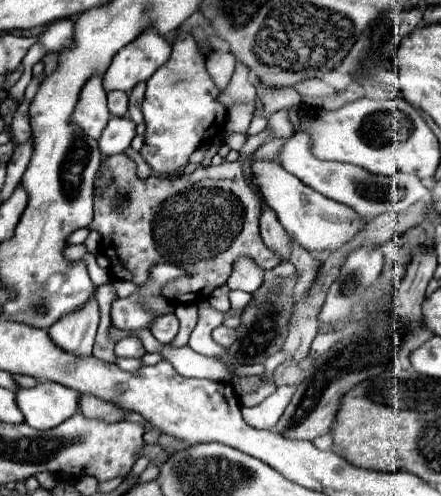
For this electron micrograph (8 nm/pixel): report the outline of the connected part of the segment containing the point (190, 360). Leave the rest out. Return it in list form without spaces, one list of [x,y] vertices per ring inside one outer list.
[[[137,329],[135,335],[143,341],[145,349],[149,353],[161,353],[180,375],[191,375],[191,377],[207,377],[213,381],[231,381],[233,375],[229,373],[229,369],[225,365],[221,365],[221,361],[217,359],[209,359],[205,355],[195,353],[191,347],[167,347],[157,343],[157,339],[151,337],[149,329]]]

